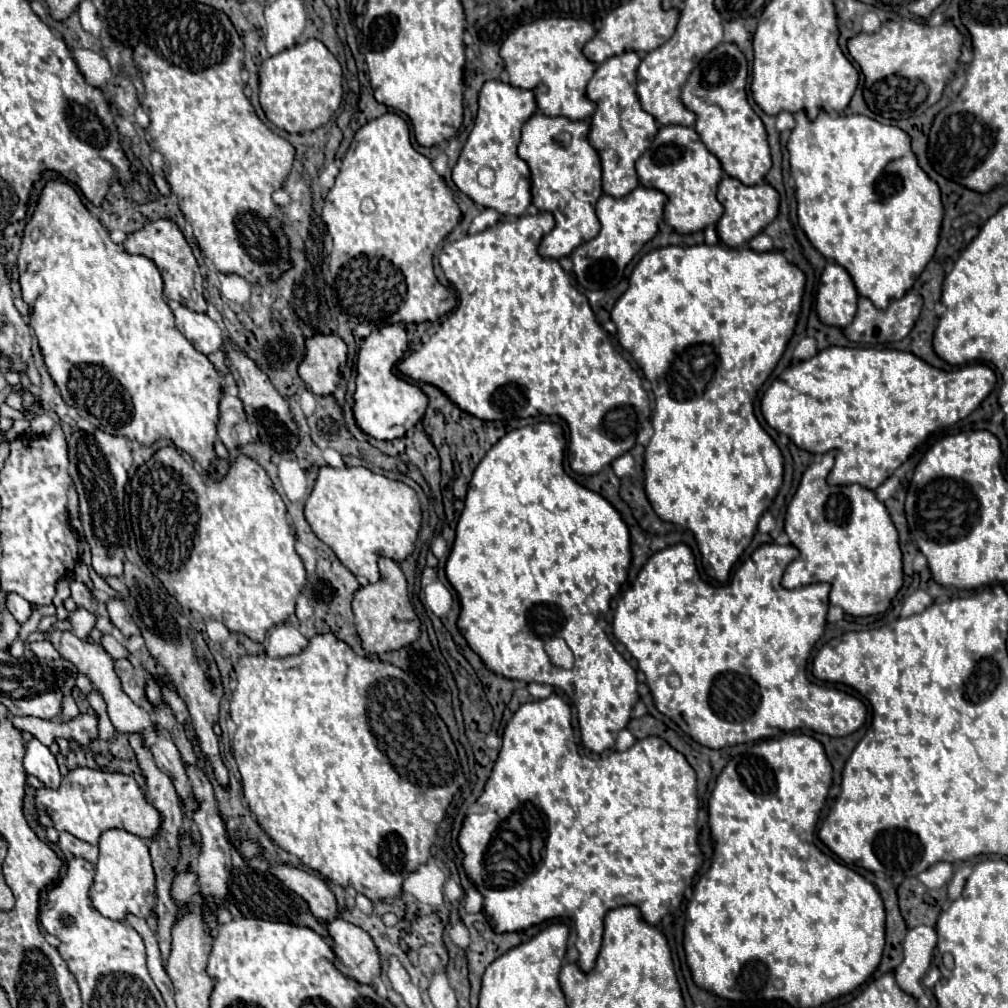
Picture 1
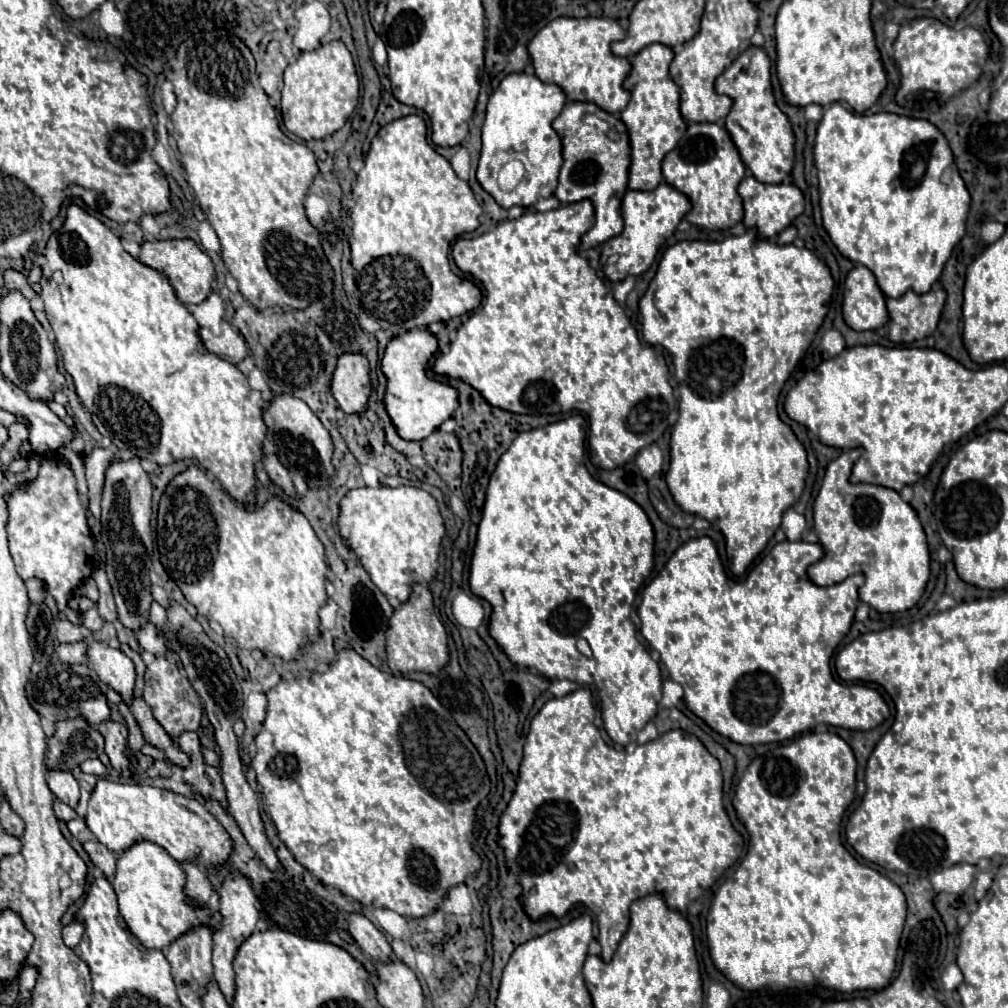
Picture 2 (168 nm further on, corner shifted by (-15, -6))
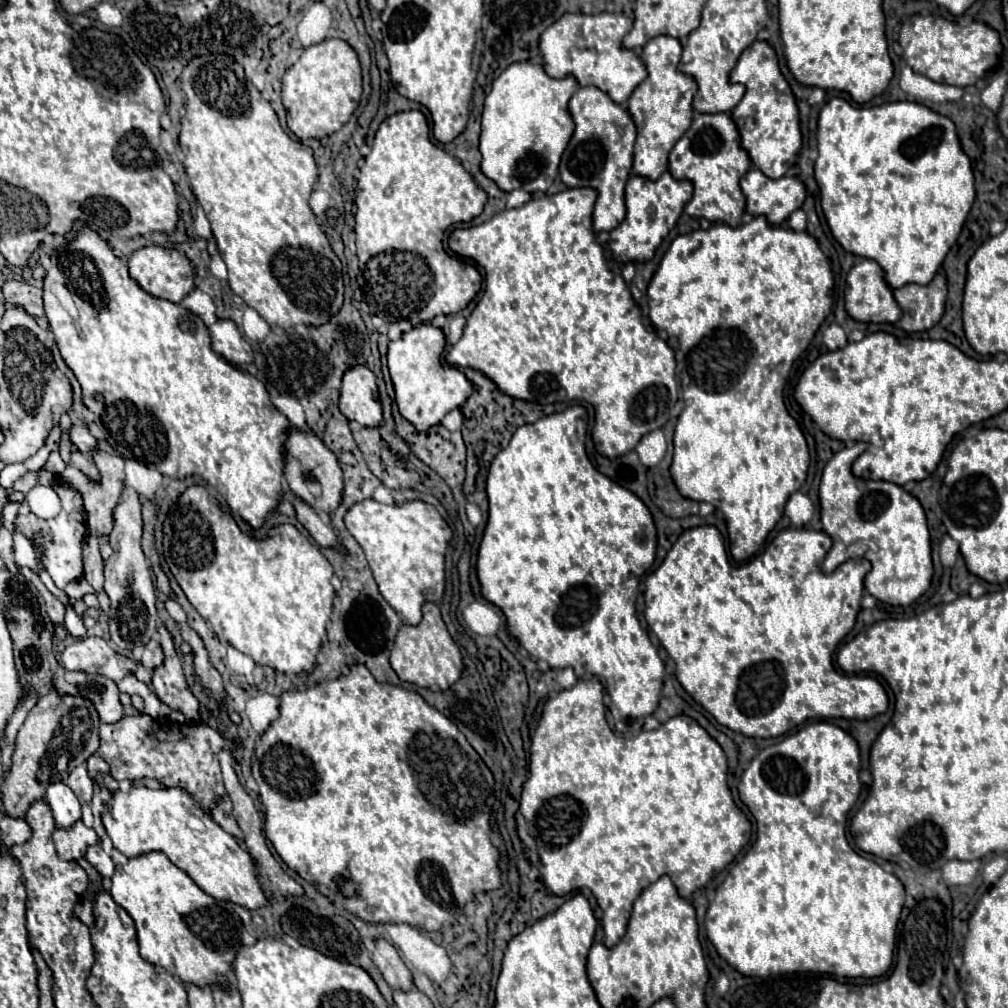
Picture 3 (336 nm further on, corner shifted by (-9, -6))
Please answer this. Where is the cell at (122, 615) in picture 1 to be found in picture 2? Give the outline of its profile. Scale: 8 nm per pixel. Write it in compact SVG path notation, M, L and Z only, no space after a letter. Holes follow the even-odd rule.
M148 624L148 628L140 628L140 632L136 632L136 638L146 652L154 656L166 654L166 642L154 624Z

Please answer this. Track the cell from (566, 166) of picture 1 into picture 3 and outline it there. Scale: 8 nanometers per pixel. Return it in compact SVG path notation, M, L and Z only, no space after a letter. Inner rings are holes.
M588 86L578 88L568 102L568 112L576 124L568 148L560 162L560 180L568 188L592 188L598 192L594 206L594 232L614 230L626 214L624 206L624 186L630 178L632 150L636 140L636 128L626 108L614 104L602 90Z

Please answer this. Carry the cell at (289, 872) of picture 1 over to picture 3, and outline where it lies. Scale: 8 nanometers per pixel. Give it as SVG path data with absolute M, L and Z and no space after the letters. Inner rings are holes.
M376 938L374 944L374 952L372 952L372 962L376 964L376 968L382 972L384 980L392 986L392 988L402 988L402 990L410 990L412 984L412 974L406 968L406 964L402 962L398 950L388 944L384 938Z

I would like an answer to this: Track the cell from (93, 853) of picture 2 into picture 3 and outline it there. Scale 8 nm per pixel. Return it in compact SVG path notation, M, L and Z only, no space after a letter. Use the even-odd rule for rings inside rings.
M96 844L96 846L88 846L88 850L86 850L86 860L102 874L102 876L112 876L114 874L114 862L112 862L112 858L102 850L102 846L100 844Z

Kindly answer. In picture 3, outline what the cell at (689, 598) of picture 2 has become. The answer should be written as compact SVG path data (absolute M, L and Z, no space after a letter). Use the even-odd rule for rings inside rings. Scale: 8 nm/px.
M700 526L700 528L690 528L686 530L676 544L670 548L670 552L666 554L664 562L660 564L658 570L654 570L648 578L646 578L646 590L644 590L644 618L648 628L656 634L656 638L660 640L660 644L664 646L664 650L668 652L668 656L674 660L676 664L676 678L682 684L682 688L706 710L710 712L718 724L740 732L744 736L750 738L776 738L782 736L786 732L790 732L792 728L808 722L810 720L818 720L818 718L846 718L846 720L870 720L882 712L886 712L888 708L888 696L882 688L882 684L876 678L868 675L843 675L832 666L832 654L836 651L844 638L854 627L856 622L856 614L860 610L860 598L864 592L864 576L870 570L870 562L864 558L856 558L856 560L848 560L842 566L838 566L832 574L822 574L820 572L820 562L826 556L826 550L830 546L830 538L824 532L814 532L808 528L788 528L784 532L780 532L772 544L768 548L764 548L756 558L752 558L750 562L736 566L730 564L726 552L724 552L724 540L722 534L714 528L714 526ZM818 598L836 598L836 608L830 606L830 602L822 604L818 602Z

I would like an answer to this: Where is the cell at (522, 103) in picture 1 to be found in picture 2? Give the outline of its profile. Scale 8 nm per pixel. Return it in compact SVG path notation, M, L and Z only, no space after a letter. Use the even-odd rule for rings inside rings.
M512 72L508 74L496 92L488 100L486 122L482 126L482 154L476 170L476 178L486 192L490 192L502 208L514 204L532 208L540 196L552 196L558 184L558 172L562 166L562 140L560 134L552 128L552 122L558 118L566 104L566 94L556 84L542 82L536 74ZM520 160L526 166L524 178L512 192L504 192L496 184L500 168L510 162Z

